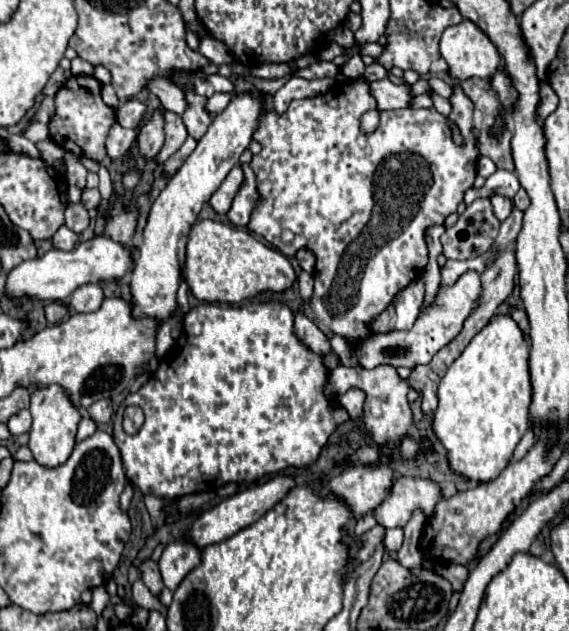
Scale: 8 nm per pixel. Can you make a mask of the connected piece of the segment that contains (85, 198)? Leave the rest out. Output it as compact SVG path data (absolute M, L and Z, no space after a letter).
M84 188L82 190L81 203L84 204L84 208L88 208L88 210L96 208L96 206L100 204L100 192L98 192L98 189L86 190L86 188Z

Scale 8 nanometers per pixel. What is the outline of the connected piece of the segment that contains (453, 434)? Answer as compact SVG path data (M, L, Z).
M500 314L492 316L492 322L472 338L448 368L438 388L434 432L448 450L454 472L474 482L490 482L508 466L516 444L530 428L528 352L526 334L510 314Z

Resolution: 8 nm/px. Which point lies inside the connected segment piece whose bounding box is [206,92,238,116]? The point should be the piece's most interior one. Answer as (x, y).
(217, 103)

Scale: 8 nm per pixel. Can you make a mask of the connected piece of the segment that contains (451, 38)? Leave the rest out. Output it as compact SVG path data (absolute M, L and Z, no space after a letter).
M462 20L456 26L450 26L444 30L442 40L440 40L440 54L450 66L450 74L464 80L464 78L482 78L488 80L494 76L494 72L500 68L500 52L498 48L490 42L490 38L472 22L472 20Z

